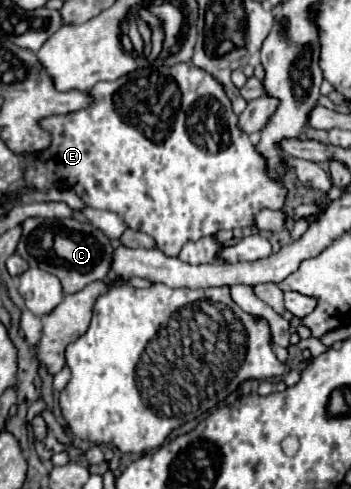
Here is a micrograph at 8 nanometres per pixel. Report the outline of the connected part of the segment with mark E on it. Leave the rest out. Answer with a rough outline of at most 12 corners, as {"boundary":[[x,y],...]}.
{"boundary":[[218,79],[96,83],[42,119],[66,181],[176,257],[280,209]]}

